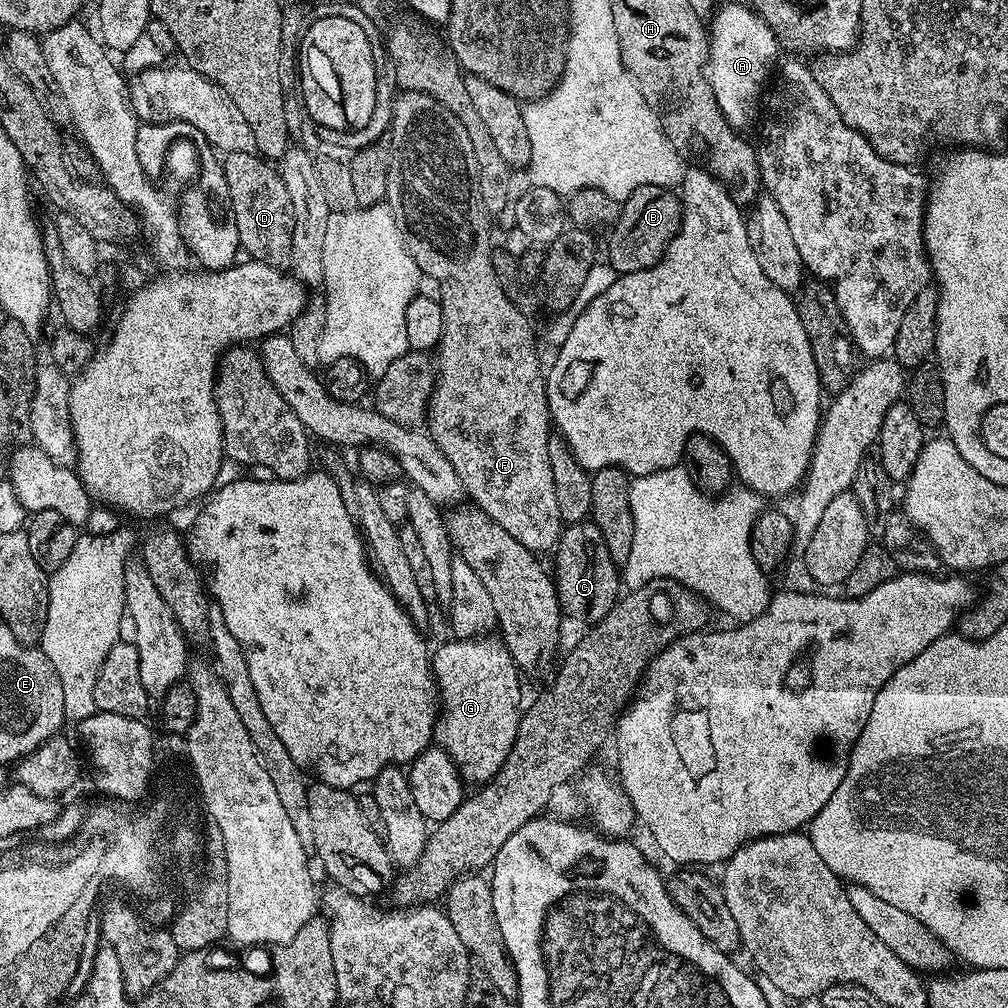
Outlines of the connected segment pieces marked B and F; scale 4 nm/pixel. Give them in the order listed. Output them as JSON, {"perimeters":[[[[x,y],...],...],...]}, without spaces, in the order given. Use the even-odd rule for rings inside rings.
{"perimeters":[[[[647,184],[638,186],[638,190],[634,190],[628,195],[628,199],[623,201],[620,217],[607,233],[609,236],[606,260],[617,274],[653,268],[664,257],[668,243],[678,234],[680,219],[684,213],[681,197],[677,193],[675,196],[674,193],[672,188]]],[[[401,91],[397,95],[395,104],[392,105],[392,127],[395,129],[395,151],[393,152],[393,164],[391,175],[391,197],[386,201],[388,208],[394,214],[396,225],[400,231],[400,237],[408,248],[408,253],[414,258],[414,262],[420,267],[421,273],[426,276],[438,278],[440,283],[440,305],[442,306],[442,318],[444,319],[444,333],[440,343],[434,352],[434,367],[436,370],[436,385],[432,387],[432,397],[428,403],[426,417],[426,431],[433,442],[442,450],[442,454],[450,460],[450,466],[458,474],[462,482],[467,499],[475,507],[481,508],[510,538],[522,542],[534,554],[540,552],[551,553],[560,541],[562,521],[558,514],[558,497],[554,494],[554,473],[550,470],[550,459],[547,454],[547,442],[550,435],[550,417],[548,414],[548,385],[546,372],[540,369],[540,356],[536,353],[536,336],[532,333],[532,324],[520,313],[520,308],[515,304],[513,297],[502,290],[498,278],[494,274],[492,265],[492,232],[488,229],[490,217],[482,206],[482,194],[478,190],[478,162],[474,158],[474,146],[470,142],[470,134],[466,134],[466,126],[442,106],[430,94],[421,92]]]]}

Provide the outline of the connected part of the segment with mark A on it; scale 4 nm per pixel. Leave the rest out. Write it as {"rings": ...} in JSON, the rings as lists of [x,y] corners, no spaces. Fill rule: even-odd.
{"rings":[[[728,4],[725,8],[717,7],[711,20],[706,65],[708,81],[712,87],[716,105],[720,107],[720,113],[724,115],[726,122],[731,128],[744,130],[744,127],[755,116],[757,119],[758,109],[761,107],[762,97],[766,92],[766,85],[777,67],[776,35],[751,7],[743,8],[740,4]]]}

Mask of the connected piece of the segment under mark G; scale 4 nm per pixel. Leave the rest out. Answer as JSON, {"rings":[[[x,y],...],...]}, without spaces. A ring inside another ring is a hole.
{"rings":[[[452,638],[430,656],[438,704],[442,709],[434,740],[456,763],[460,779],[468,786],[483,786],[498,774],[502,762],[506,762],[506,754],[510,754],[514,746],[522,715],[521,673],[503,639],[488,639],[492,638]]]}

